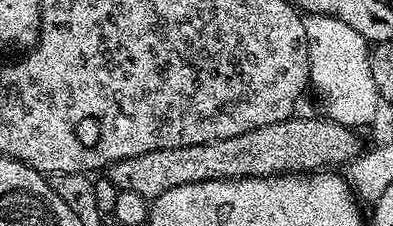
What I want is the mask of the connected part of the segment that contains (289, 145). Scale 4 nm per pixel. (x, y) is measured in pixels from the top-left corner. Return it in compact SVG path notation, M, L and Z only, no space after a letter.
M293 115L286 121L270 123L266 127L258 127L254 131L246 131L242 135L234 135L234 139L218 139L210 143L194 143L190 147L170 147L158 151L146 151L146 155L134 155L130 159L115 161L108 166L106 177L113 182L119 192L134 192L142 195L145 202L151 203L162 196L170 187L182 187L186 183L202 183L203 181L234 181L238 177L273 177L281 173L303 173L324 171L329 167L344 167L355 161L365 152L366 145L360 142L360 133L347 129L327 119L316 117L300 117Z

